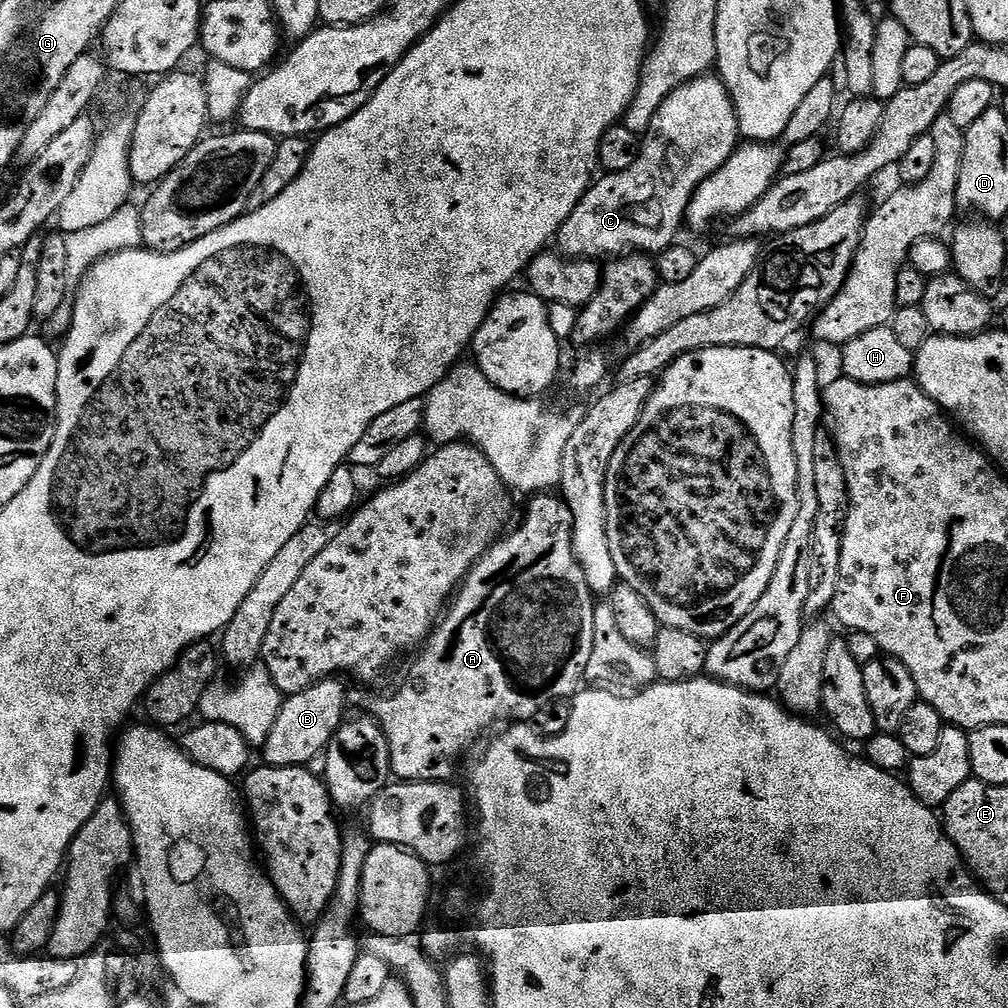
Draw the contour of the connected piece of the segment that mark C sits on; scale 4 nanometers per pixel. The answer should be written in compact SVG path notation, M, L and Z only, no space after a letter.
M716 74L697 76L675 89L662 102L649 124L648 131L642 136L638 162L634 162L630 170L601 175L589 187L578 206L574 206L570 218L562 222L560 231L554 237L554 244L557 244L555 247L565 257L597 262L605 258L626 256L631 252L658 254L666 250L671 244L677 243L679 236L676 235L680 232L680 224L682 228L688 214L688 204L700 184L706 182L731 158L741 140L736 107L732 105L732 95L728 93L723 80Z

